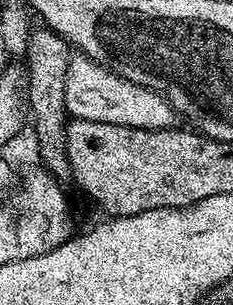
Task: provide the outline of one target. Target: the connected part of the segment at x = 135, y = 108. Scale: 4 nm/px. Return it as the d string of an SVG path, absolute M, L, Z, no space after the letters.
M84 56L69 59L69 67L65 70L65 109L73 118L144 130L167 130L174 125L173 107L160 94L122 78L108 65L97 64Z

